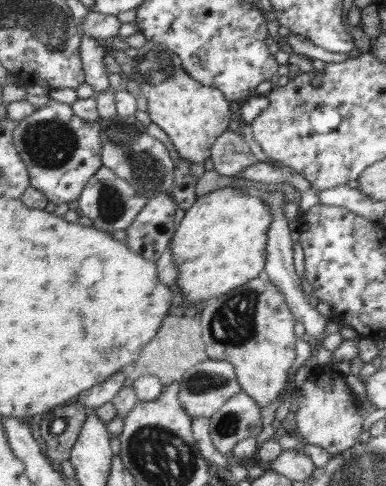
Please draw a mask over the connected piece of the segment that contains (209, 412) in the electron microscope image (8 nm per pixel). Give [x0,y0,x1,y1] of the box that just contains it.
[178,360,242,419]

